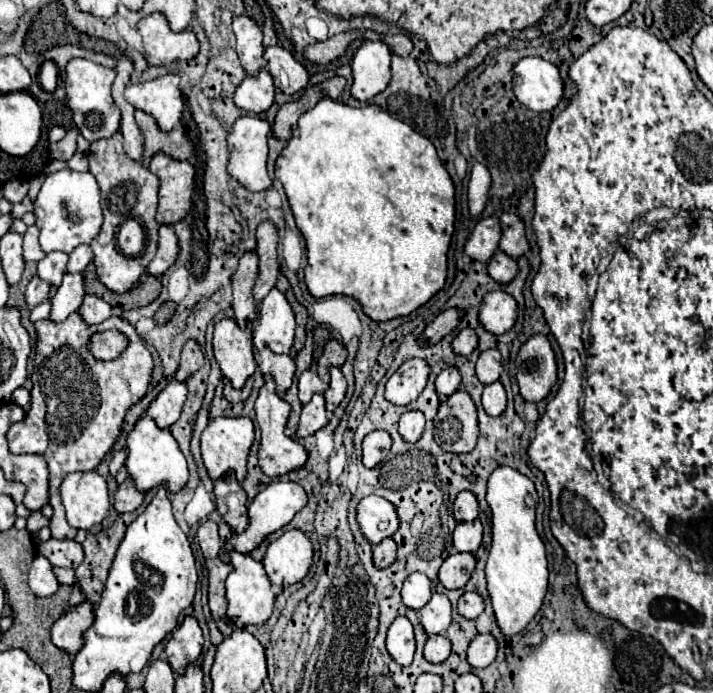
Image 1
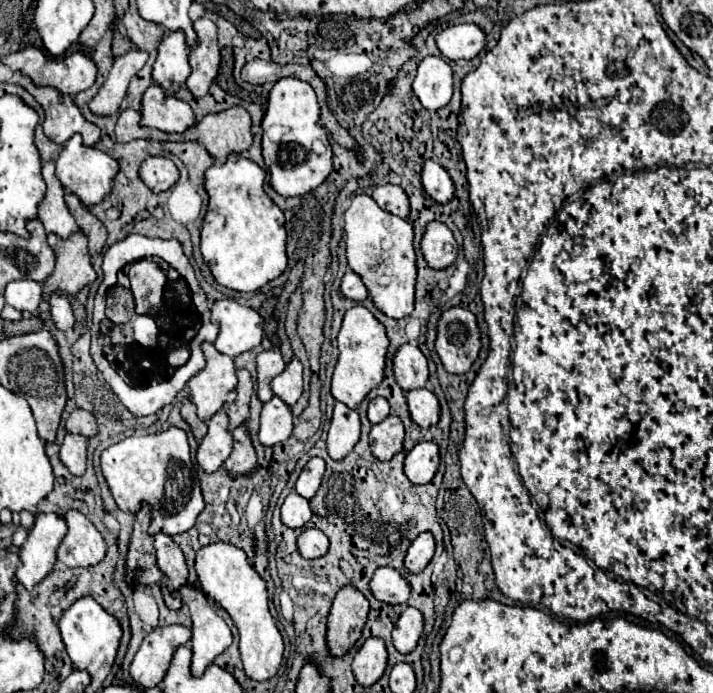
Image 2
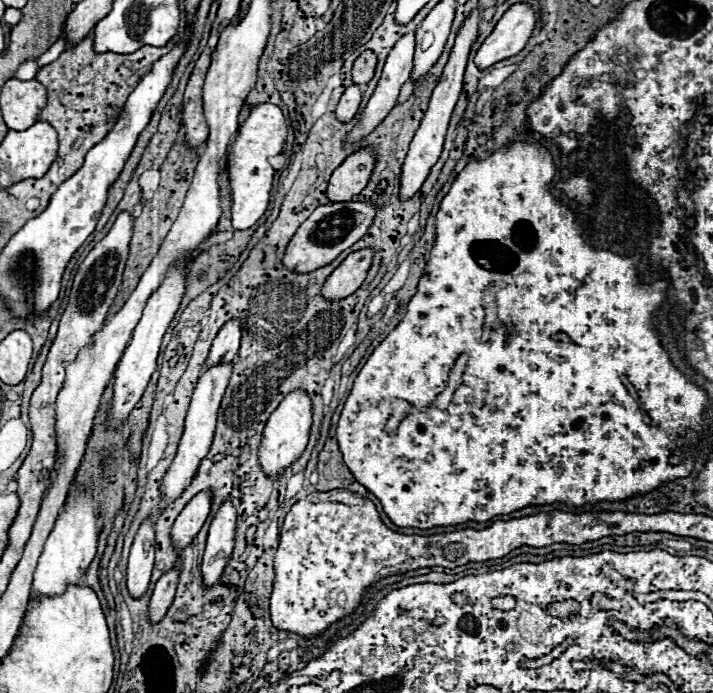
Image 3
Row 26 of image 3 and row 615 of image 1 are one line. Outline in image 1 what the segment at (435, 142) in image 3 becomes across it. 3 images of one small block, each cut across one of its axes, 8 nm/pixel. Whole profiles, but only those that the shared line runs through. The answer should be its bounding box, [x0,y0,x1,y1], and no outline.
[458,592,484,620]

